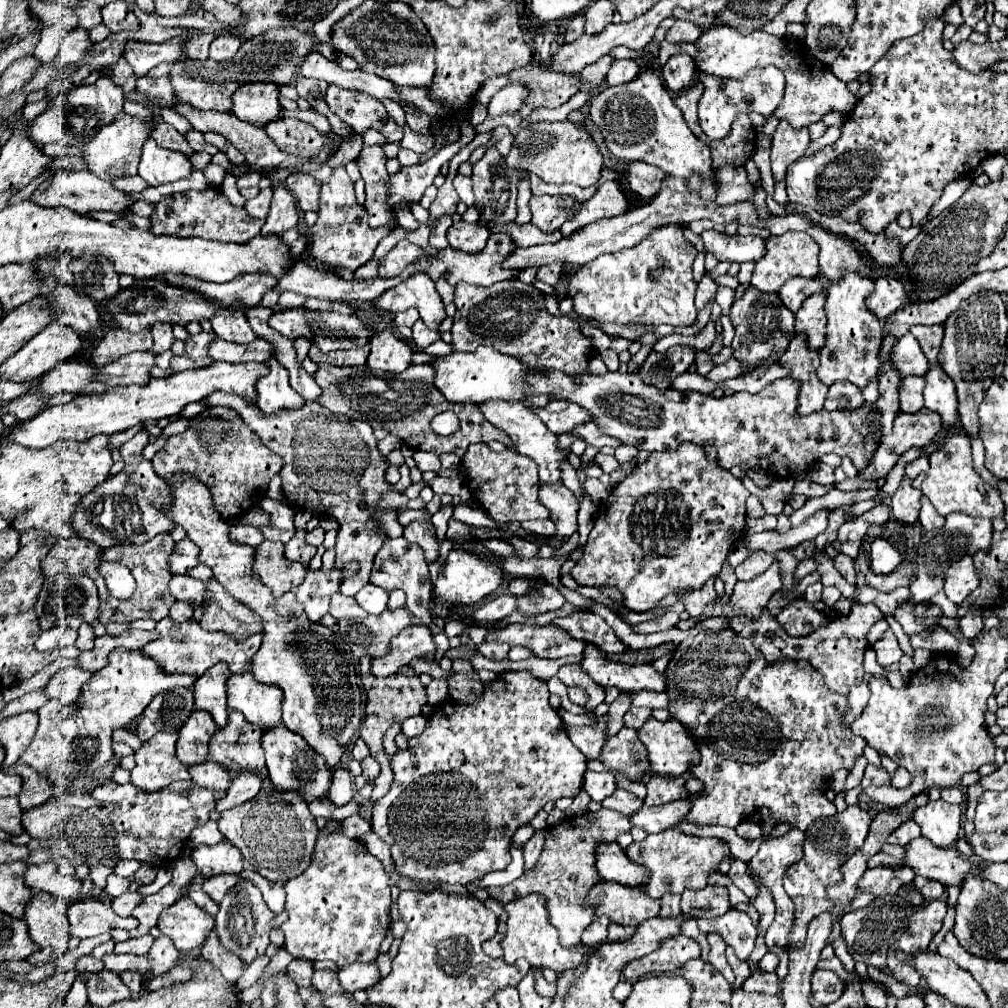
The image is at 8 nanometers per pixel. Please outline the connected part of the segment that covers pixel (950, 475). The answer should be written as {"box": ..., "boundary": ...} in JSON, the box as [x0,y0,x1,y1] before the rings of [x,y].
{"box":[914,435,1004,519],"boundary":[[[966,435],[948,437],[944,447],[930,455],[930,469],[914,479],[914,487],[930,499],[930,503],[942,517],[950,513],[964,513],[970,517],[984,517],[984,519],[1004,517],[1004,503],[1000,499],[1000,491],[988,485],[972,467],[970,437]]]}

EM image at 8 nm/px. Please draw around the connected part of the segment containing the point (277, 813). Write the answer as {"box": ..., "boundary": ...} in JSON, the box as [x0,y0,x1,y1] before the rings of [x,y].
{"box":[218,787,318,881],"boundary":[[[264,787],[250,803],[224,811],[218,827],[224,839],[240,849],[244,865],[270,881],[298,877],[312,863],[318,827],[300,793]]]}

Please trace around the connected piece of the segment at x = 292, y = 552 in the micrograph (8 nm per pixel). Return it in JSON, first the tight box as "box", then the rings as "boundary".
{"box":[286,529,316,565],"boundary":[[[298,529],[296,535],[286,543],[286,553],[288,559],[300,561],[304,565],[310,563],[310,559],[316,555],[316,547],[306,543],[306,529]]]}

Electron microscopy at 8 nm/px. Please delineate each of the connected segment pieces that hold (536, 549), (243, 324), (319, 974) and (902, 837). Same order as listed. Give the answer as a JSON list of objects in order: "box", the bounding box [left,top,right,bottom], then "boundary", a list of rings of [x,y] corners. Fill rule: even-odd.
[{"box":[508,537,540,557],"boundary":[[[508,537],[508,541],[514,543],[516,557],[538,557],[538,553],[540,553],[540,545],[532,543],[532,541],[524,541],[520,537]]]},{"box":[210,309,258,343],"boundary":[[[218,309],[210,323],[214,333],[224,341],[252,343],[258,339],[248,323],[248,317],[240,309]]]},{"box":[312,969,342,995],"boundary":[[[314,969],[312,973],[312,985],[322,991],[324,995],[336,995],[336,993],[342,993],[342,987],[338,983],[338,977],[334,971],[328,971],[328,969]]]},{"box":[888,821,920,845],"boundary":[[[906,821],[902,823],[890,837],[888,837],[888,843],[890,845],[908,845],[912,839],[920,837],[920,827],[916,825],[916,821]]]}]

